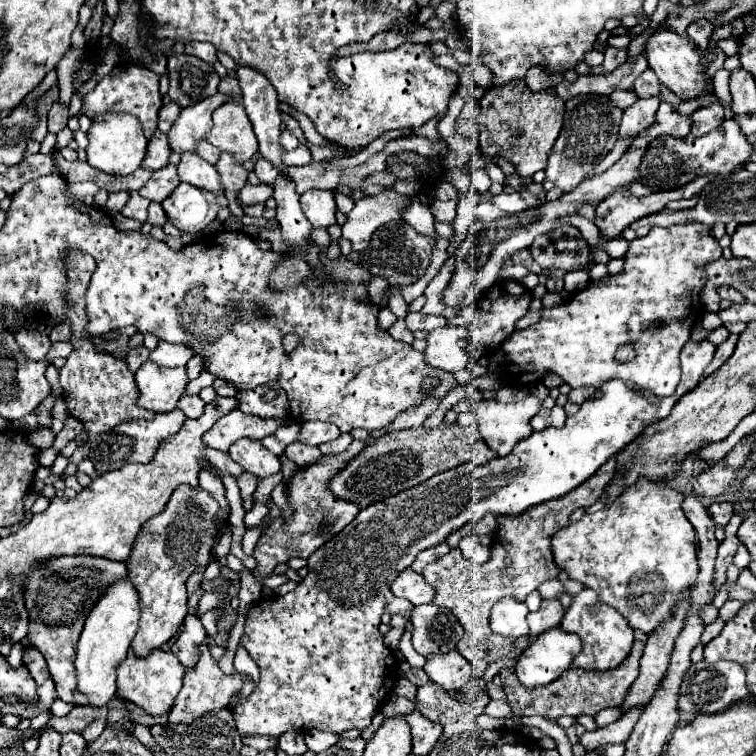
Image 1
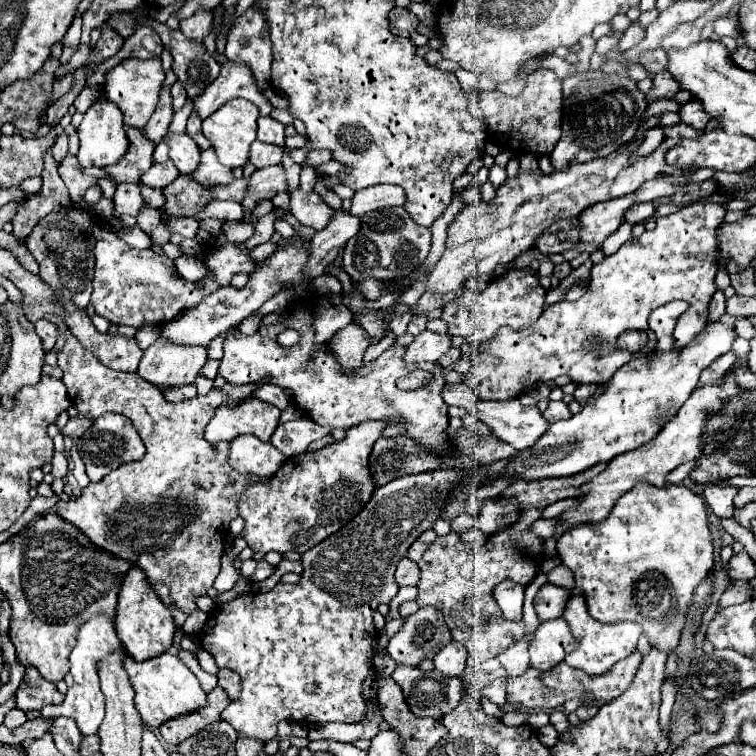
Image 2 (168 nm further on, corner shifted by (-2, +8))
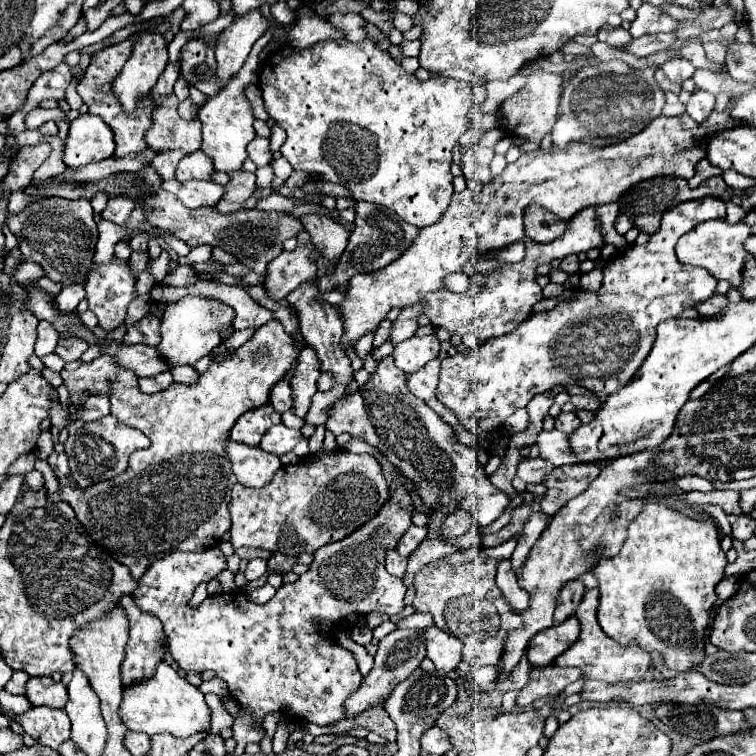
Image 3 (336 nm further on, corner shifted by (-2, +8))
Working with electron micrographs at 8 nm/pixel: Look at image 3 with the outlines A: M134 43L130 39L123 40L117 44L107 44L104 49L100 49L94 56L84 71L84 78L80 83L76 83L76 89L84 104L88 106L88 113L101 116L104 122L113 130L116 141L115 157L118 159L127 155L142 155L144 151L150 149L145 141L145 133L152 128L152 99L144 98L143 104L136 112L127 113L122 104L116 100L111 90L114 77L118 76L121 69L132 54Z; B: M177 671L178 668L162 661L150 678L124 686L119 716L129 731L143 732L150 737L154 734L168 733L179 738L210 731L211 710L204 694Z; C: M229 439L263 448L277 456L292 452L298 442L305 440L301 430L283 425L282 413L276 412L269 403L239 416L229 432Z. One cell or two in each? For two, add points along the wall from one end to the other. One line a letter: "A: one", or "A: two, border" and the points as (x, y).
A: one
B: one
C: two, border (281, 423), (273, 425), (262, 436), (259, 443), (260, 446)

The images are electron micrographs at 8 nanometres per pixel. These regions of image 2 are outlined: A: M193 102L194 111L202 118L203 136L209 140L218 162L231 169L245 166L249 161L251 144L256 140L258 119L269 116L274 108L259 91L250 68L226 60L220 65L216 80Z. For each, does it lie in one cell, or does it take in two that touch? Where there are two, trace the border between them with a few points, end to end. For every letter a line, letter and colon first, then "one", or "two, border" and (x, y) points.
A: two, border (261, 115), (259, 110), (248, 99), (232, 97), (202, 119)

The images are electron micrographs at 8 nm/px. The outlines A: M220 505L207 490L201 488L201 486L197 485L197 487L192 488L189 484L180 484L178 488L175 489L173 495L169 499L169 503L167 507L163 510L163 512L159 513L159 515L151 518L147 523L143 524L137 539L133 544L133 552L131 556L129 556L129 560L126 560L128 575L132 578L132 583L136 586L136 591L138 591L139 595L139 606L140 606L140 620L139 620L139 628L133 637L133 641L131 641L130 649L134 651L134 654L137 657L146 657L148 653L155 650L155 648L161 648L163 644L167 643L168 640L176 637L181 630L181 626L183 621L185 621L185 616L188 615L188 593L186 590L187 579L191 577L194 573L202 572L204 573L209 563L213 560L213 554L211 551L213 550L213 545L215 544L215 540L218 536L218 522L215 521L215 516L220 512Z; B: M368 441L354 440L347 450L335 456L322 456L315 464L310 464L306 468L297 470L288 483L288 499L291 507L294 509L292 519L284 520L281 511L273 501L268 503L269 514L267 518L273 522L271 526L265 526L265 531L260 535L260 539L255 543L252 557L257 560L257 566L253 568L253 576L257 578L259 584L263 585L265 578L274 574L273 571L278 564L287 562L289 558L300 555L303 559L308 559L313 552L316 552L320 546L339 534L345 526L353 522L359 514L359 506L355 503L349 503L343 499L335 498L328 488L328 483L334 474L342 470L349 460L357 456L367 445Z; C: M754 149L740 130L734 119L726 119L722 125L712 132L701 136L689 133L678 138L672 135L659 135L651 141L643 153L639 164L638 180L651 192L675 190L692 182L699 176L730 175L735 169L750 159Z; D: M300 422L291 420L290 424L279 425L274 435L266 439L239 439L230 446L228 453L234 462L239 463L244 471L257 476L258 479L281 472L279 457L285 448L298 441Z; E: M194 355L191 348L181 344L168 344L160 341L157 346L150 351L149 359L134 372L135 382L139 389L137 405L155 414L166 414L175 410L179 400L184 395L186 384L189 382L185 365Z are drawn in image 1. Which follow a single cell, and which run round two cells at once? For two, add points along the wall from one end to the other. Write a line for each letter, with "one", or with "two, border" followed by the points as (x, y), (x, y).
A: one
B: one
C: one
D: two, border (259, 441), (269, 450), (278, 457)
E: two, border (148, 360), (150, 359), (160, 366), (184, 367)

